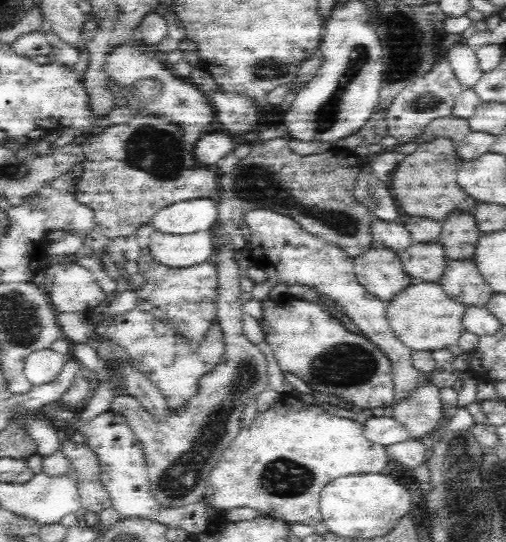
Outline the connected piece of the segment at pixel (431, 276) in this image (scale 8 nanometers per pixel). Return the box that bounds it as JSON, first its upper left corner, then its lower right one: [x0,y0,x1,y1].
[396,243,447,283]

